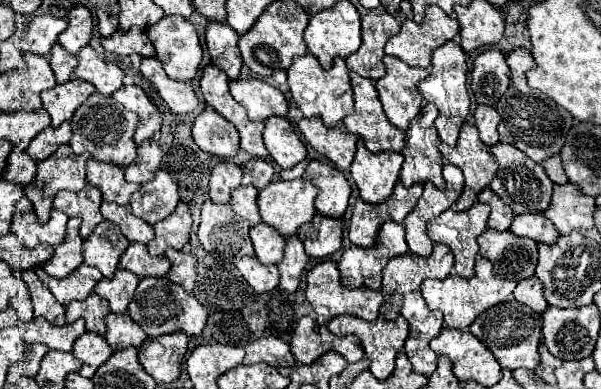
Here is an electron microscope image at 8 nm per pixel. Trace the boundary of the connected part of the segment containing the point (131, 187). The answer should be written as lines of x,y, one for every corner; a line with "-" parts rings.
88,159
86,163
86,181
102,191
104,201
114,201
118,205
128,205
132,193
140,189
138,185
124,179
124,171
120,167
98,163
94,159

